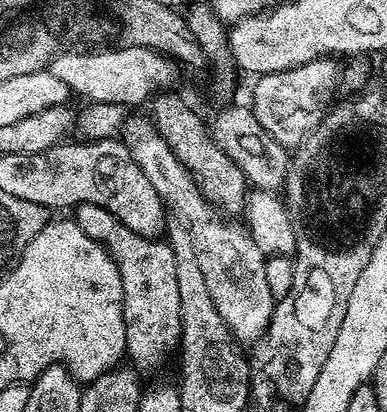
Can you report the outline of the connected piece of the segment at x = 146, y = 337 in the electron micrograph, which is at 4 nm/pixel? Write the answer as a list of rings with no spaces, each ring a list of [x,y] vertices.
[[[79,205],[75,209],[77,225],[95,239],[111,255],[123,283],[123,323],[125,352],[138,370],[157,369],[169,356],[178,352],[181,344],[181,304],[179,286],[175,280],[175,255],[168,240],[135,235],[111,211],[94,205]]]

